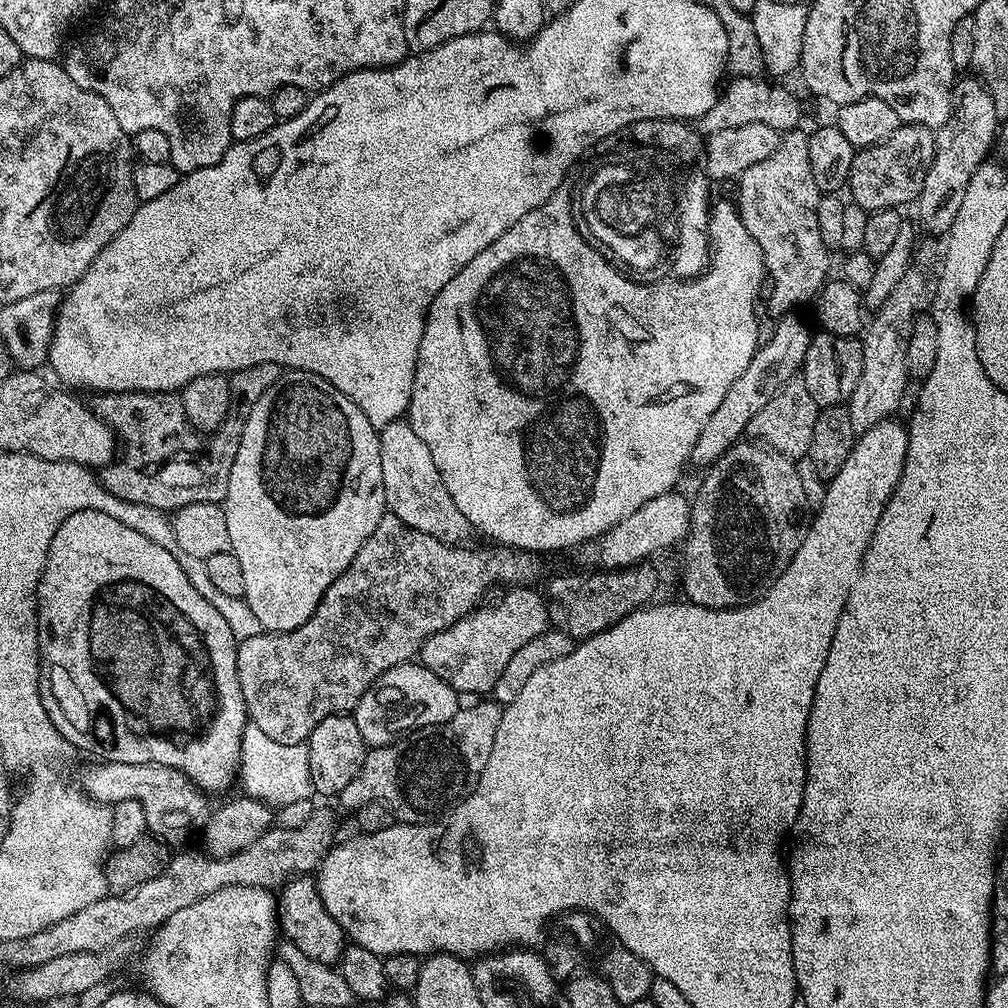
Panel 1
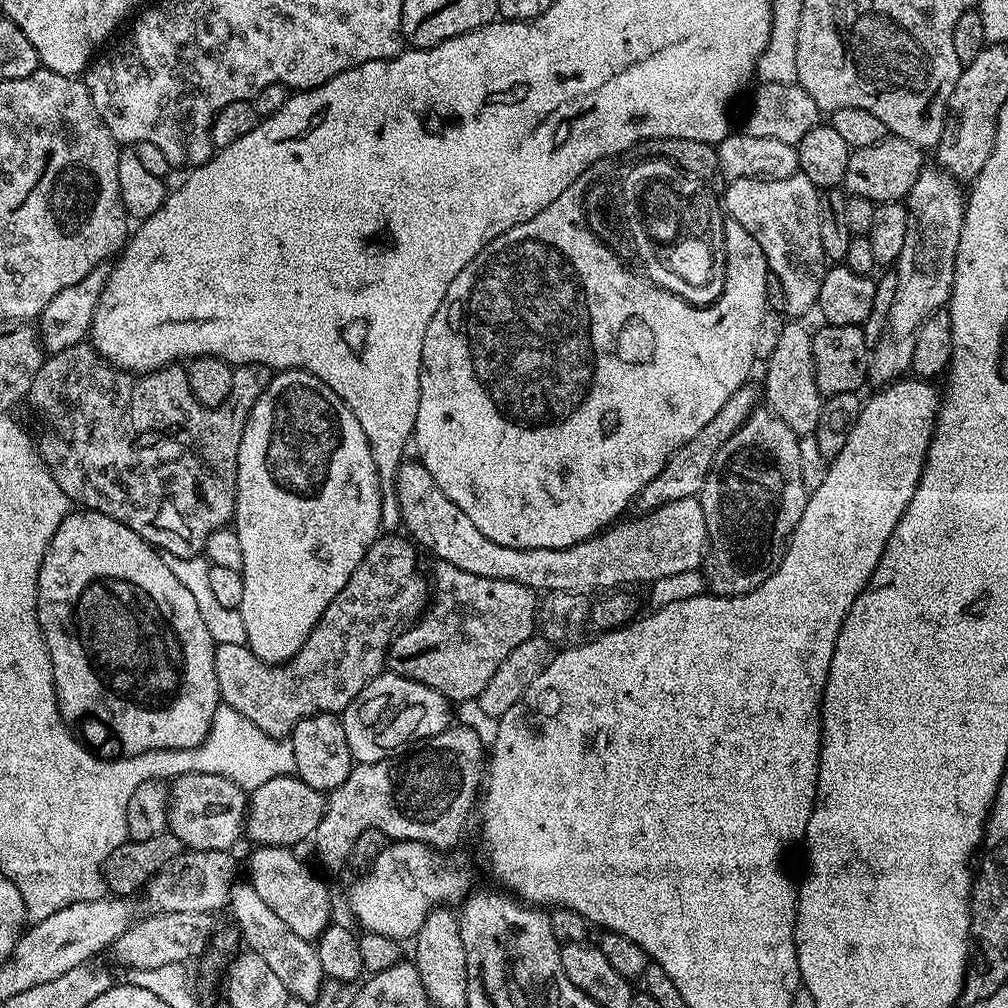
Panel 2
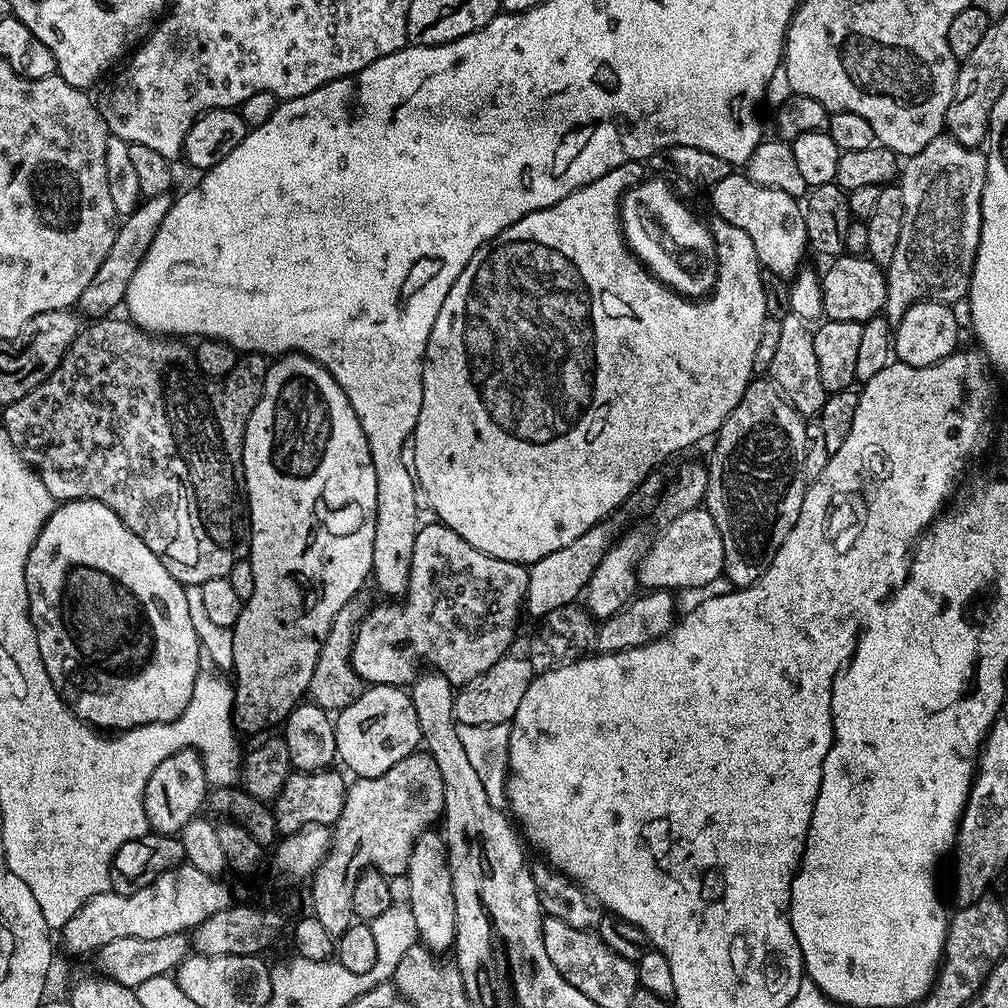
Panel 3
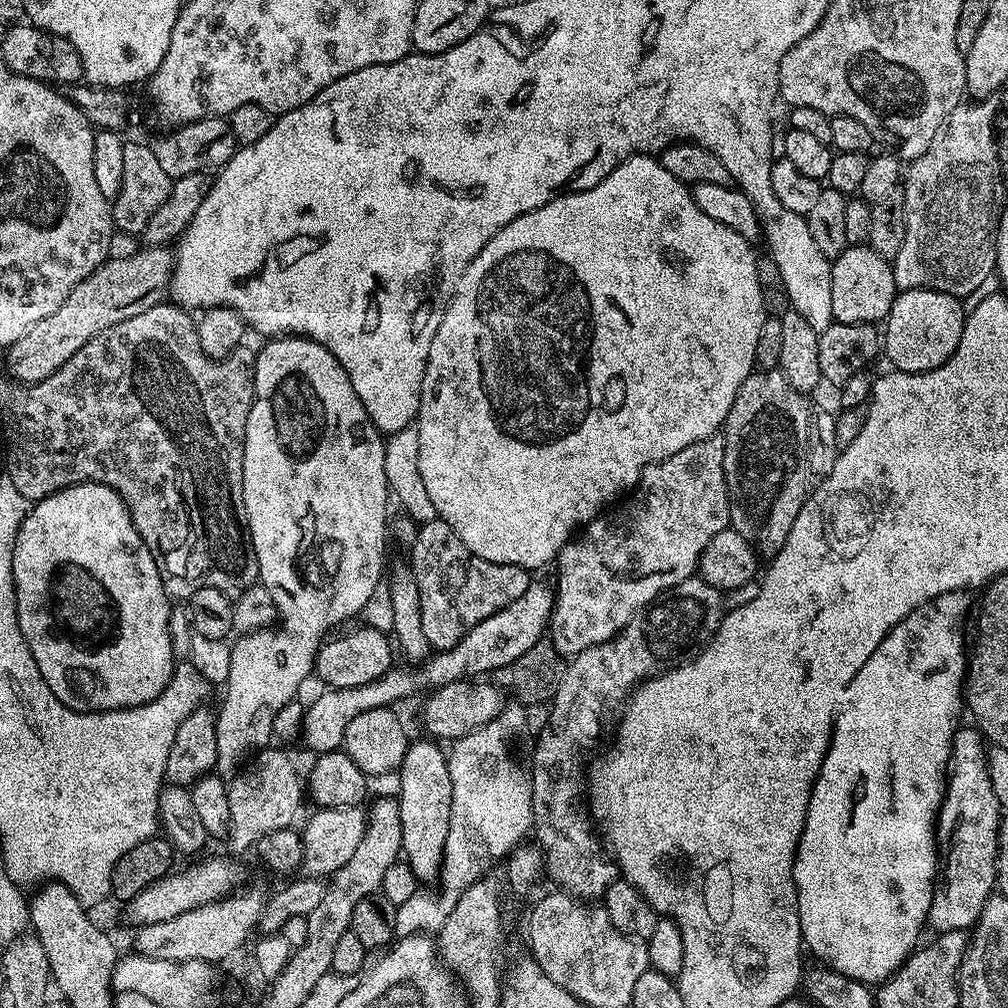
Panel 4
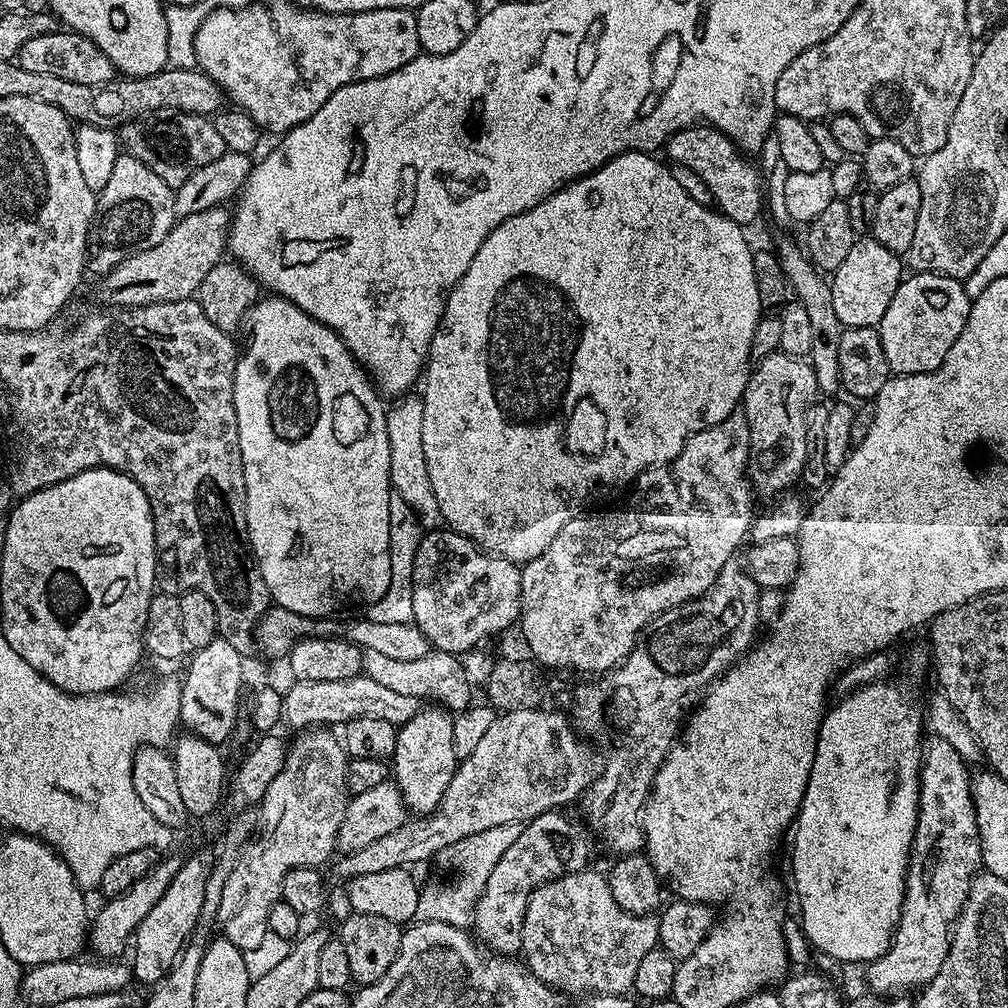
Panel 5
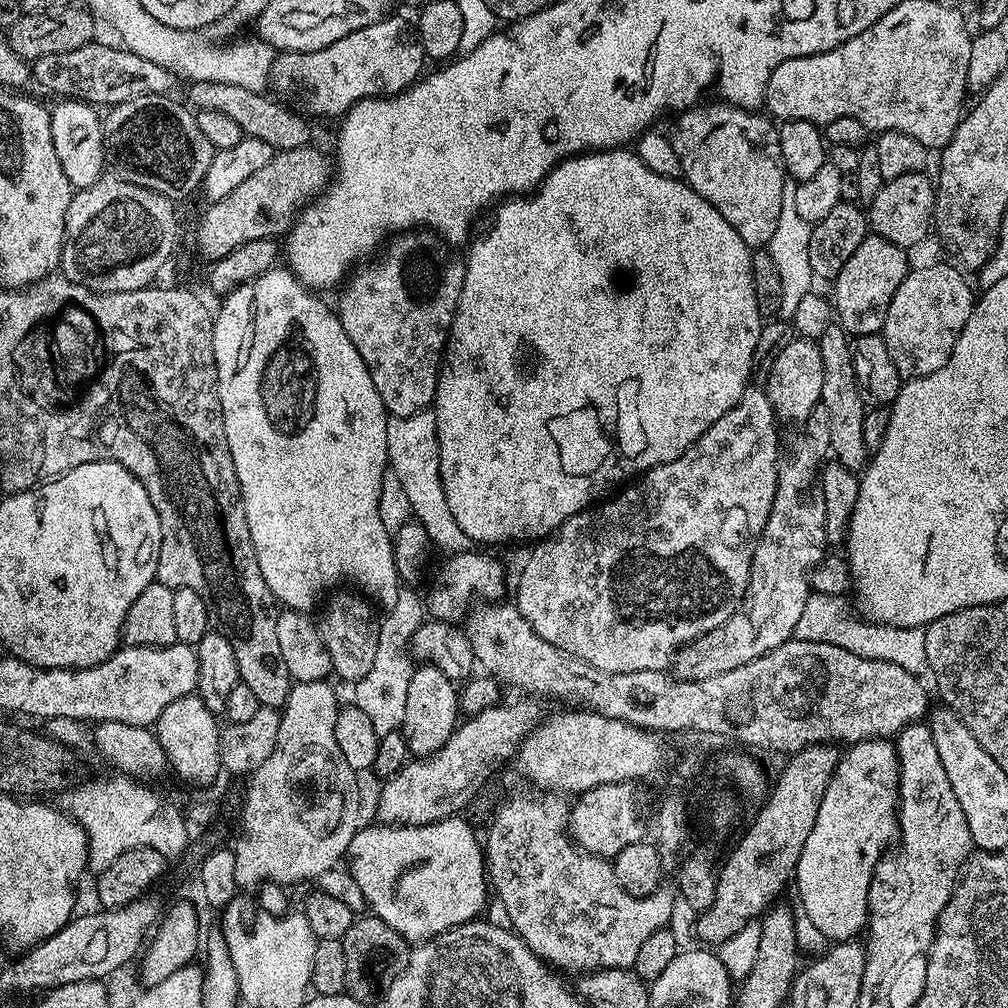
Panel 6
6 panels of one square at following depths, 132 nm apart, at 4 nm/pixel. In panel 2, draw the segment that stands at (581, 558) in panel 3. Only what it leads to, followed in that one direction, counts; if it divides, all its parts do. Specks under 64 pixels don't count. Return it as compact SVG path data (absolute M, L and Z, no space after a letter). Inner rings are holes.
M746 383L734 390L734 394L730 394L730 399L722 406L722 410L718 410L718 414L714 414L714 418L710 418L710 422L706 422L706 426L702 426L702 430L698 430L694 438L690 438L690 442L686 442L668 459L664 469L636 497L634 508L637 508L637 513L653 512L654 509L666 506L670 502L678 502L678 498L699 497L718 450L758 407L758 392L752 387L751 383Z

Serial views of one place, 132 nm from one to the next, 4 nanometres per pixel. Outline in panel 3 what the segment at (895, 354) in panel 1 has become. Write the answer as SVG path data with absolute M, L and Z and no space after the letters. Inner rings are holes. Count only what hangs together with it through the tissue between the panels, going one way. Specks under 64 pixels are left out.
M947 134L936 136L929 144L922 146L922 150L918 154L907 157L903 161L902 171L898 176L898 187L902 190L902 206L904 207L902 235L898 238L898 250L894 250L894 258L886 265L888 285L886 286L883 315L888 317L889 324L895 326L902 318L902 314L906 314L906 310L910 310L910 306L914 306L920 300L938 300L952 306L955 305L955 300L963 301L967 297L970 278L974 270L974 258L978 254L978 238L982 234L982 186L986 186L987 161L987 155L980 148L962 146L954 137Z

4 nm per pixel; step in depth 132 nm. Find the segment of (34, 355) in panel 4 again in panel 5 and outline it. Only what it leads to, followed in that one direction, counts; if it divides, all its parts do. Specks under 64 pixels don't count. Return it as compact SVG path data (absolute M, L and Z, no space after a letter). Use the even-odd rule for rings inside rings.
M221 206L202 210L202 214L190 214L177 219L176 225L150 250L142 250L122 262L114 270L103 273L100 296L117 309L141 308L147 304L161 304L195 297L202 278L219 264L228 246L230 212Z

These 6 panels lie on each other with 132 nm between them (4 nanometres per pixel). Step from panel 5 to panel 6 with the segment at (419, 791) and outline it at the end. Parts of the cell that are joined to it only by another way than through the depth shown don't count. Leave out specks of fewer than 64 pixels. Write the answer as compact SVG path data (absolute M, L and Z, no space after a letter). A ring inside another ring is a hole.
M421 663L413 671L410 686L406 690L406 714L402 731L406 738L406 746L413 757L433 756L438 749L446 746L450 734L456 728L461 715L460 697L457 685L438 666Z

